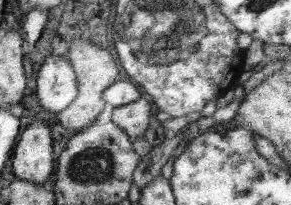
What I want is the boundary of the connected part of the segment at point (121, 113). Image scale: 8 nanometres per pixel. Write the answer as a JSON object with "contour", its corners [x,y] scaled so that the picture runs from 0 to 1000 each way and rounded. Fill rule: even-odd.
{"contour":[[[488,468],[467,498],[392,527],[381,595],[399,600],[454,683],[464,683],[491,663],[515,615],[515,546],[522,507]]]}

